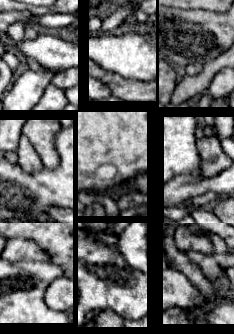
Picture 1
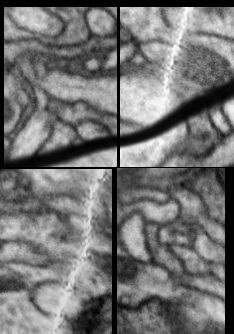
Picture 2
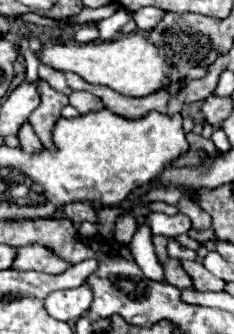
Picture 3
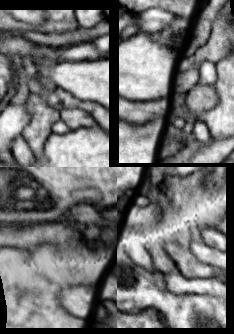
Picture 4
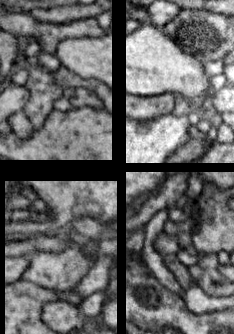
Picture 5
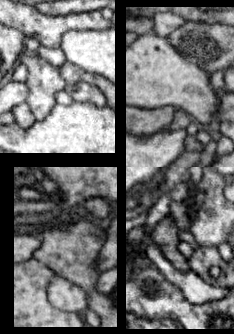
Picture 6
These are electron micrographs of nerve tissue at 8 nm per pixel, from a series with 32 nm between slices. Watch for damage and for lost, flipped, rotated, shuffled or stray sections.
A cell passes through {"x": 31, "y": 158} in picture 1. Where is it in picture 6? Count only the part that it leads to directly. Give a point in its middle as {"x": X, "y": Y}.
{"x": 24, "y": 118}

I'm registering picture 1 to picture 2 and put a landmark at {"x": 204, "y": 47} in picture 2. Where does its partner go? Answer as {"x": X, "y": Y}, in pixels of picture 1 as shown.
{"x": 193, "y": 22}

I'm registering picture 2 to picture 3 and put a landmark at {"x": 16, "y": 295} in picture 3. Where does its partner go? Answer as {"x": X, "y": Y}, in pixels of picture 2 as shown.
{"x": 0, "y": 283}

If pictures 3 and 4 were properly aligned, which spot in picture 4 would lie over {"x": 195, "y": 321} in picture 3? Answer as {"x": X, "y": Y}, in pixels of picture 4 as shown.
{"x": 184, "y": 308}

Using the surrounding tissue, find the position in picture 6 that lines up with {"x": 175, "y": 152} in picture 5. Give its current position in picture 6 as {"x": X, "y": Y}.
{"x": 176, "y": 164}

